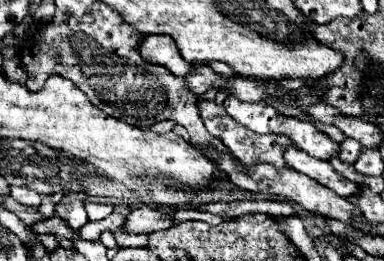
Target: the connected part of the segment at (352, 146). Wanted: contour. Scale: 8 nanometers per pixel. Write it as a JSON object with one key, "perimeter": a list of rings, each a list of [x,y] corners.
{"perimeter":[[[347,139],[347,141],[341,143],[341,155],[339,155],[339,159],[341,159],[343,163],[347,163],[347,165],[353,165],[353,163],[359,159],[361,149],[363,149],[361,143],[357,143],[357,141],[353,141],[353,139]]]}

